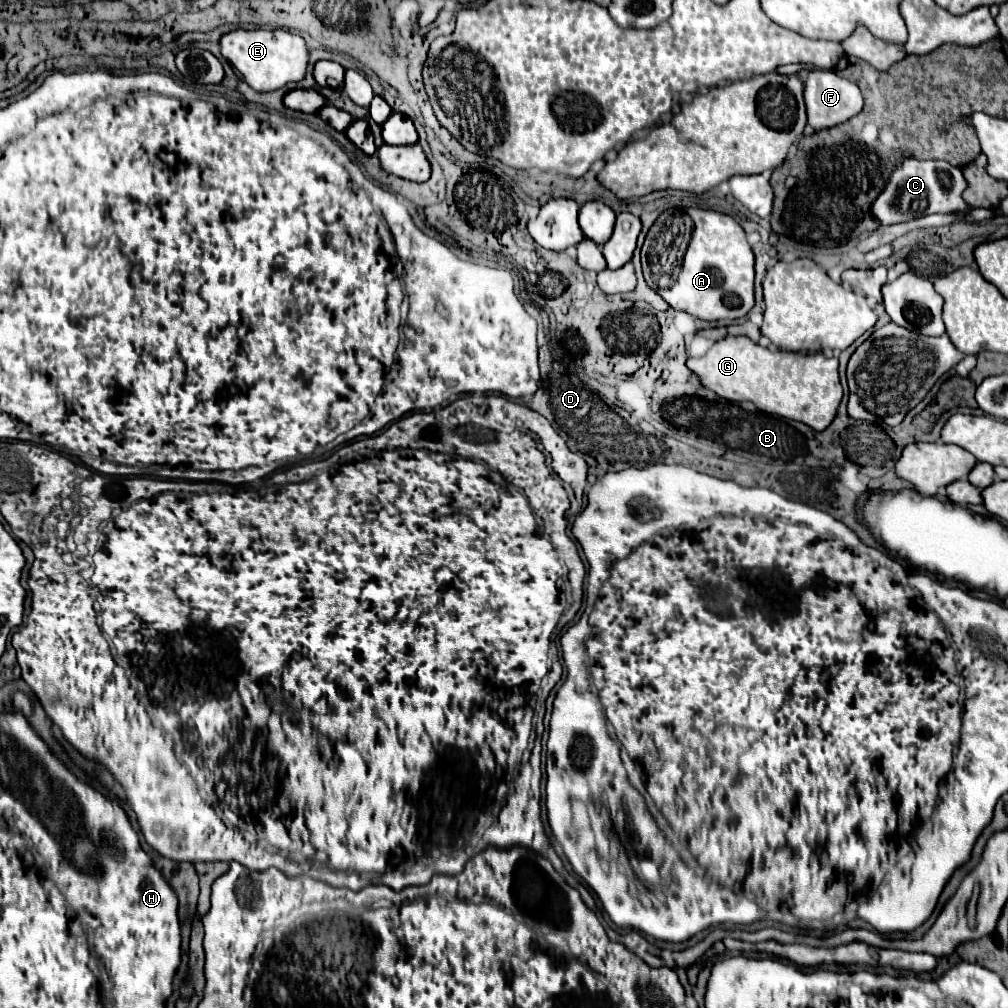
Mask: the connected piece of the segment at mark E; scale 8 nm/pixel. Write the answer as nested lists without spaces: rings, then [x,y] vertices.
[[[236,29],[220,39],[220,51],[224,59],[242,75],[242,79],[258,93],[276,91],[288,83],[298,83],[306,75],[308,67],[308,47],[306,41],[284,29]]]

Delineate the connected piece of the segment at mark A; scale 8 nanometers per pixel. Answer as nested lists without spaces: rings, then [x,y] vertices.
[[[686,209],[686,213],[694,221],[692,241],[674,285],[668,291],[658,287],[662,299],[670,307],[704,321],[744,317],[754,307],[754,253],[744,229],[724,213],[706,209]]]

